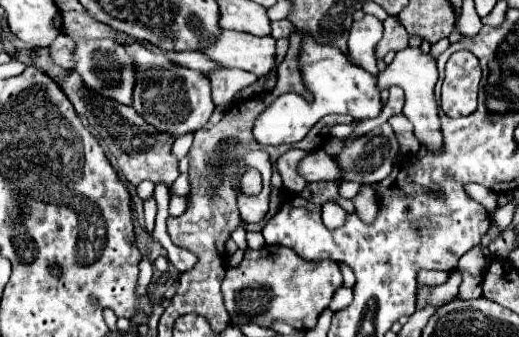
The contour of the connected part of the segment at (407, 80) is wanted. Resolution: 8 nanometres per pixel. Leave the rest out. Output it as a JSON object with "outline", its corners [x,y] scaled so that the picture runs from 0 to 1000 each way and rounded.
{"outline":[[[780,139],[773,151],[765,151],[761,175],[753,181],[753,193],[746,193],[746,205],[738,217],[730,217],[726,228],[726,252],[730,264],[746,264],[753,252],[769,252],[780,270],[780,318],[776,335],[780,347],[796,365],[800,377],[800,407],[819,424],[830,448],[842,448],[850,430],[850,395],[846,395],[846,347],[842,347],[842,306],[834,288],[834,258],[842,246],[842,193],[838,175],[827,157],[815,157],[811,145],[796,145],[796,139]]]}

